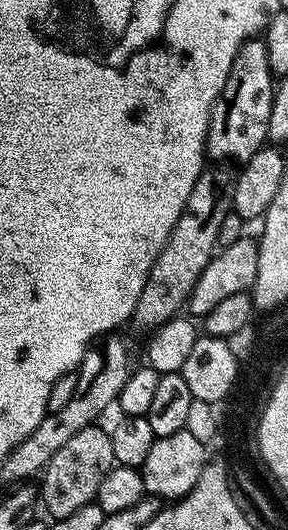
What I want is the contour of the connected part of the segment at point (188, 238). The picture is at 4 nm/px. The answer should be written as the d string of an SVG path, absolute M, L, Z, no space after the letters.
M204 170L199 180L192 183L189 201L185 201L185 209L177 225L173 225L173 233L169 233L157 261L153 261L153 269L149 269L141 297L137 297L133 316L137 330L150 333L184 310L187 298L193 293L193 285L197 285L197 277L201 277L205 265L209 265L217 250L218 230L226 215L233 211L232 197L232 180L226 179L219 171Z

